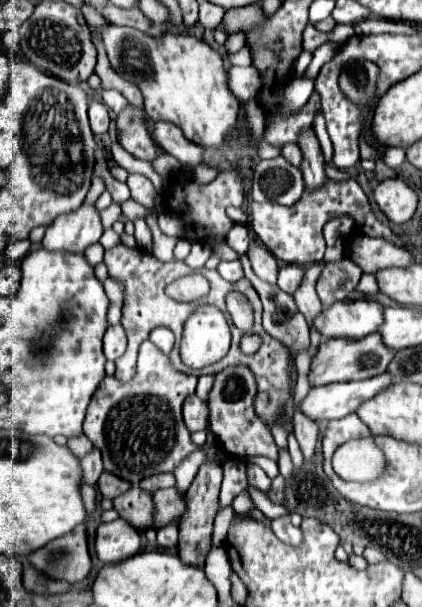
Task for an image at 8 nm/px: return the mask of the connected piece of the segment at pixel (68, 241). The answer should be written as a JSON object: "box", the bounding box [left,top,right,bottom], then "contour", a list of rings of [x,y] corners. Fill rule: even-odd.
{"box":[43,204,103,252],"contour":[[[81,204],[79,210],[71,212],[71,214],[59,214],[45,230],[43,236],[43,248],[45,250],[69,250],[69,252],[83,252],[87,246],[99,242],[103,234],[103,226],[101,226],[101,218],[99,212],[93,204]]]}

